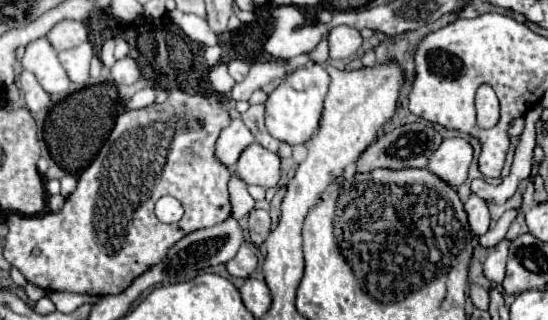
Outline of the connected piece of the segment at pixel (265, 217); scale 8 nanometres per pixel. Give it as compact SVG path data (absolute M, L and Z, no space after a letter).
M253 210L249 214L249 238L255 246L261 246L271 232L271 218L267 210Z

